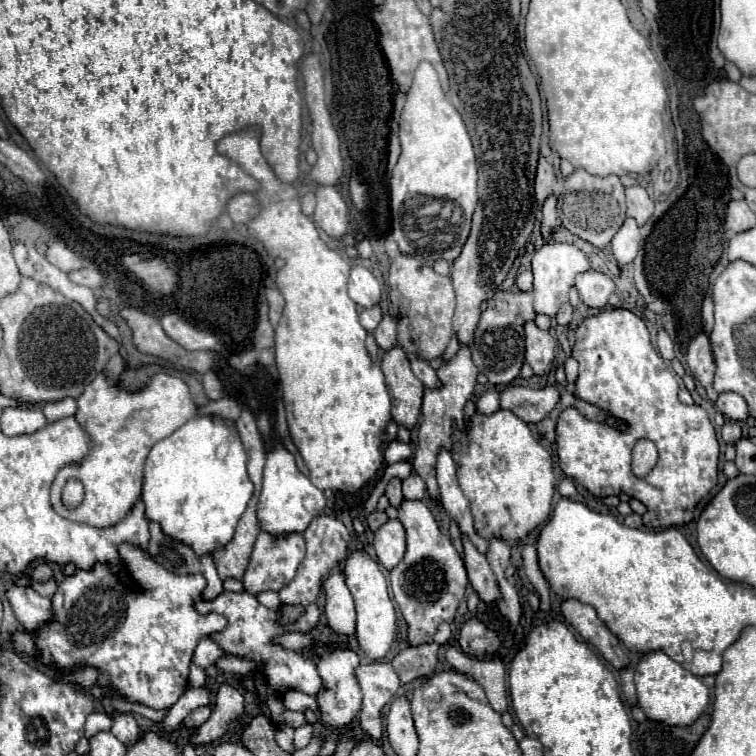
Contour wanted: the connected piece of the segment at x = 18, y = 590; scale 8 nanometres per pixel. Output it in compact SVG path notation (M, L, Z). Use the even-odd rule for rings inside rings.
M12 585L6 591L6 597L12 605L16 619L26 631L34 631L36 627L52 619L52 601L48 597L38 595L32 587Z

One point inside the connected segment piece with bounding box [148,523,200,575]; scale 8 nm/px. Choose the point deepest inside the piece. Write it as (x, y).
(176, 557)

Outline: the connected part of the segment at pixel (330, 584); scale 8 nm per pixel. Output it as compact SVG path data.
M342 571L332 573L324 581L326 593L326 619L328 625L342 635L354 635L356 631L356 613L354 613L354 599L350 589L346 587L346 577Z

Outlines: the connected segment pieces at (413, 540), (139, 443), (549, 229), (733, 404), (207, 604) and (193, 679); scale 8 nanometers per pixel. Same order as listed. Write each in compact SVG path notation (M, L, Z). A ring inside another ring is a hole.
M404 499L398 511L398 519L406 529L408 549L404 559L390 573L394 599L408 623L410 645L432 643L438 625L454 619L458 603L462 601L468 585L466 569L452 541L440 533L426 500Z
M106 371L86 385L76 399L76 405L78 411L74 417L90 435L92 451L80 463L70 463L58 471L52 483L50 503L58 515L74 523L106 529L126 519L132 505L138 501L142 491L142 469L152 445L174 433L174 429L182 427L190 417L196 417L198 405L192 401L188 385L180 377L156 373L142 389L126 391L120 385L110 383ZM70 477L82 481L86 489L86 497L76 509L66 509L60 501L62 487Z
M548 197L544 201L544 207L542 207L542 221L540 221L540 231L542 231L542 239L544 241L550 241L554 229L558 225L558 211L556 211L556 197Z
M722 393L718 397L716 405L724 413L724 417L732 419L732 421L746 421L748 415L750 415L744 397L738 395L738 393Z
M222 591L216 599L212 601L196 601L194 609L202 615L208 613L218 613L224 615L228 619L226 629L212 633L208 639L212 639L214 643L220 645L220 649L226 655L234 655L234 657L242 657L242 659L250 659L256 663L256 671L260 671L266 677L266 683L276 689L276 691L286 691L286 689L294 689L294 691L302 691L308 695L318 695L320 691L324 691L324 681L318 675L318 669L314 665L312 659L304 657L302 653L284 649L280 643L274 643L276 637L280 637L286 631L312 631L318 621L320 621L320 609L316 603L306 607L306 613L300 617L300 621L288 625L288 627L280 627L276 623L278 615L274 609L264 607L262 603L256 601L254 595L250 593L230 593L230 591Z
M192 663L192 665L190 665L190 677L188 677L188 681L190 681L192 687L202 687L204 681L206 681L206 673L204 673L204 669Z

